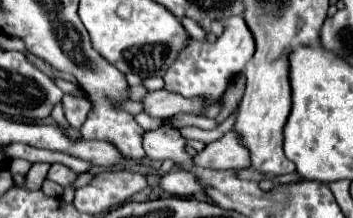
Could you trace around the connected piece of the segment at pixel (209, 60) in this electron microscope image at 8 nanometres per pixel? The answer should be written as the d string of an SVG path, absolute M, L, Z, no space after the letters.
M230 17L230 21L226 21L224 33L216 39L216 43L208 43L208 41L198 43L190 39L188 49L182 49L174 65L170 65L170 69L166 71L164 89L170 89L184 97L194 97L194 95L220 97L228 81L244 71L244 65L252 57L252 53L254 53L254 37L246 21L242 17Z

